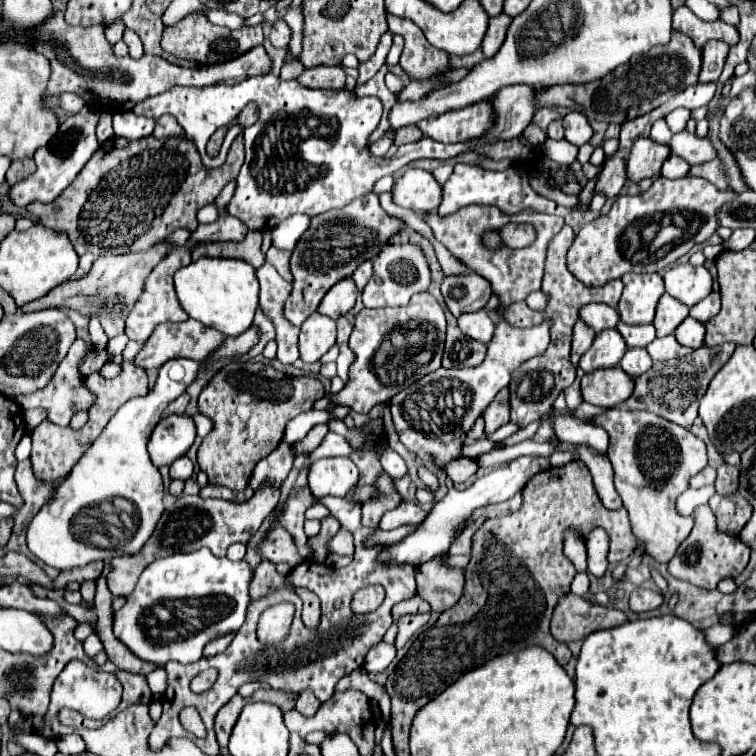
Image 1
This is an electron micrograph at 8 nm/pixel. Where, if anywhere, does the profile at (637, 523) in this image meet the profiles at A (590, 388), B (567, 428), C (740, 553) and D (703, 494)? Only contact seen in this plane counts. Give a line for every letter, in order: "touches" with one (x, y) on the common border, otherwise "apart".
A: touches (612, 407)
B: touches (600, 428)
C: touches (683, 540)
D: touches (676, 507)

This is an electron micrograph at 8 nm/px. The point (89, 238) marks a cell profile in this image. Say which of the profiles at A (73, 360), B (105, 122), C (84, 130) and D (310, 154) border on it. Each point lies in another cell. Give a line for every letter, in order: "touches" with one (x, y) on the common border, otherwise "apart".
A: apart
B: touches (106, 141)
C: touches (68, 185)
D: touches (200, 155)

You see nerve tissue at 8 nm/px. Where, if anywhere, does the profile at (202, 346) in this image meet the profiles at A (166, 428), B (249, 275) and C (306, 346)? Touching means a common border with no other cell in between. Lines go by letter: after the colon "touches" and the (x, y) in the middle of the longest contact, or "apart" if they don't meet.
A: apart
B: touches (208, 326)
C: apart

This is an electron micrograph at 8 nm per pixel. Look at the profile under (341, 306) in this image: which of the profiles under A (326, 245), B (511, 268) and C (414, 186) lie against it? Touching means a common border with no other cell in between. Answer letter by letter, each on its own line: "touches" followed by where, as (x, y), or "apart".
A: touches (329, 289)
B: apart
C: apart

